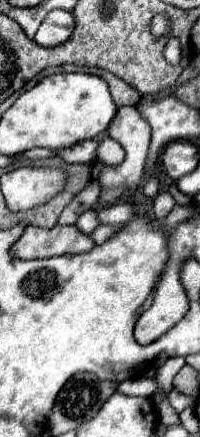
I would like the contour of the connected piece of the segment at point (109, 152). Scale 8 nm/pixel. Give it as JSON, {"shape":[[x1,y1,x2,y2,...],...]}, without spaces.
{"shape":[[106,137,98,145,98,161,104,165,120,165,124,161,124,149,118,141]]}

